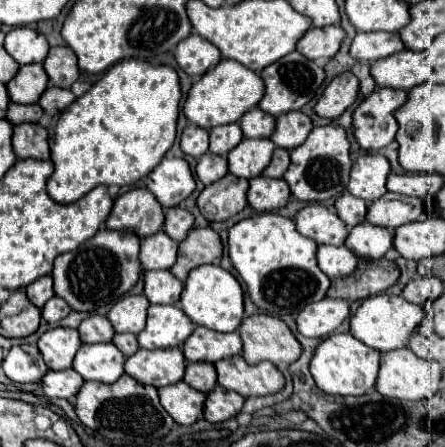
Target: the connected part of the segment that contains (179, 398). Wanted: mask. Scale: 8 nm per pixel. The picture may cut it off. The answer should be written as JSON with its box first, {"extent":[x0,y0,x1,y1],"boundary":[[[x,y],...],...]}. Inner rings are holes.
{"extent":[157,381,205,425],"boundary":[[[183,381],[167,385],[167,387],[159,387],[157,391],[159,391],[159,401],[163,409],[179,425],[193,425],[199,419],[199,415],[203,413],[205,395],[191,389]]]}

